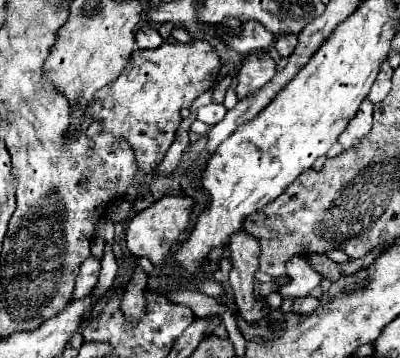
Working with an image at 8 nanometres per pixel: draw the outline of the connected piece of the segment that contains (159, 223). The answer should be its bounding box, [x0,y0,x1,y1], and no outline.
[127,196,195,266]

